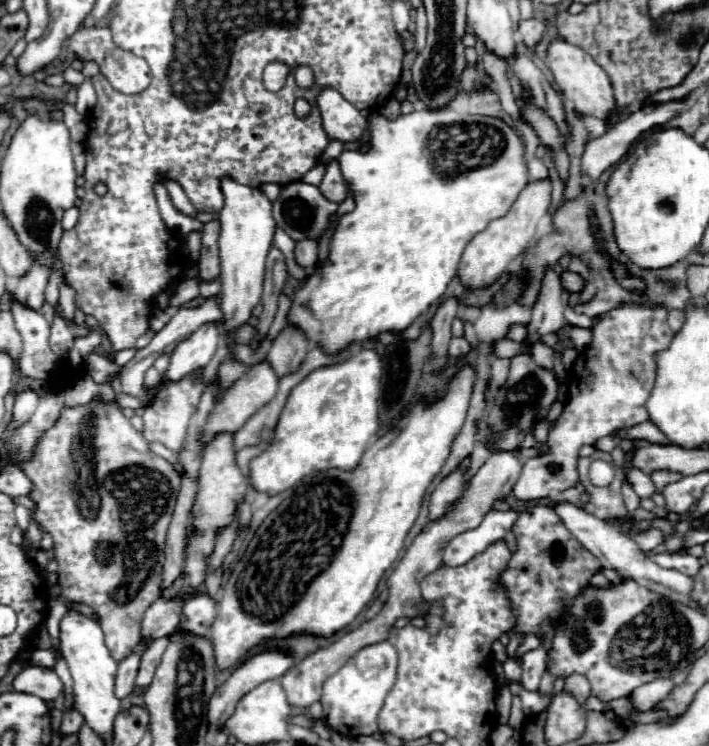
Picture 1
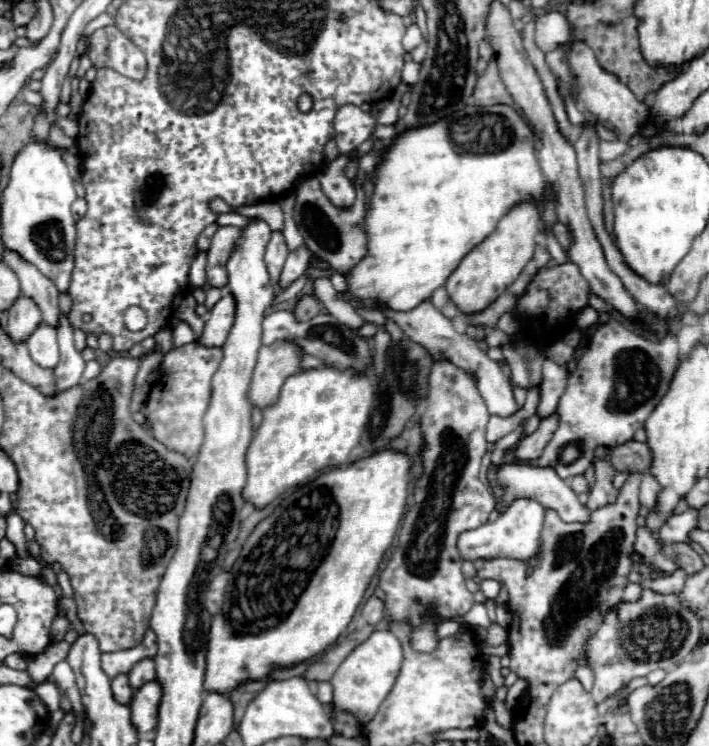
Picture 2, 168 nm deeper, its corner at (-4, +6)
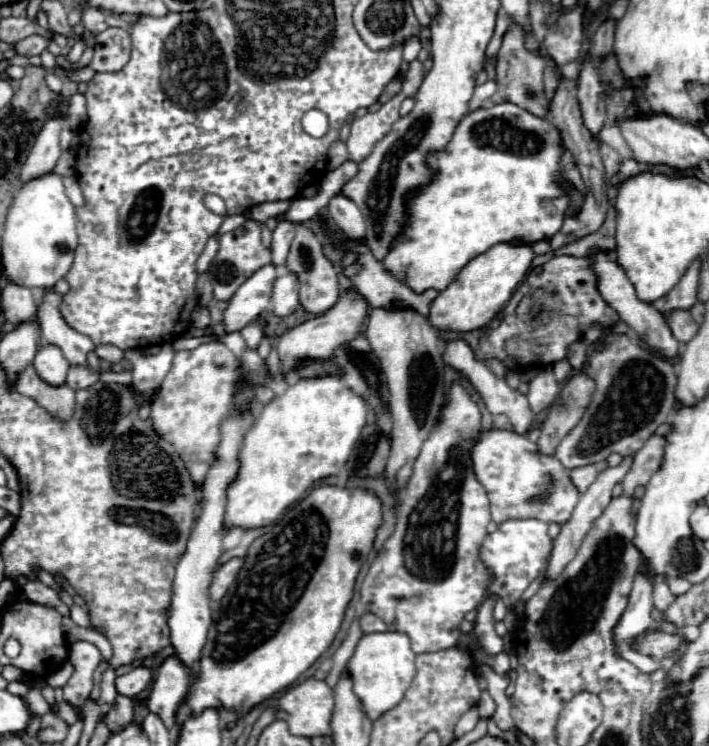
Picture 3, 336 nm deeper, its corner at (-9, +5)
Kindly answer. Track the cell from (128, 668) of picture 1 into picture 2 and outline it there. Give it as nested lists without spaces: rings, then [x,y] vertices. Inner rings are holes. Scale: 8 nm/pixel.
[[[121,674],[117,676],[113,682],[111,682],[111,690],[113,690],[113,698],[119,702],[119,704],[129,704],[131,702],[131,696],[133,696],[133,690],[129,688],[129,682],[127,682],[127,676]]]

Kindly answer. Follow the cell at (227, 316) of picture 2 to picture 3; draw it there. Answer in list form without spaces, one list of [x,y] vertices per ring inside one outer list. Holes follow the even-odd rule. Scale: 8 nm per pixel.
[[[264,265],[238,287],[238,291],[228,301],[228,307],[222,315],[222,325],[226,333],[240,331],[270,307],[274,279],[276,279],[276,267]]]

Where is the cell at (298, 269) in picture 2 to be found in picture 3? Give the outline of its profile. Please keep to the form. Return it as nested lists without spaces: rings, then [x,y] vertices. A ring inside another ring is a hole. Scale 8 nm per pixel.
[[[284,271],[276,277],[272,289],[272,313],[278,317],[292,315],[298,307],[298,291],[298,277],[294,277],[294,273]]]

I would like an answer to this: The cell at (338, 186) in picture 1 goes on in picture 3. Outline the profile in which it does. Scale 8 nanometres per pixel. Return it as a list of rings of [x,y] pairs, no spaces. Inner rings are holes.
[[[338,193],[330,199],[328,211],[332,221],[350,237],[350,239],[362,239],[364,237],[364,217],[358,205],[350,201],[350,197]]]

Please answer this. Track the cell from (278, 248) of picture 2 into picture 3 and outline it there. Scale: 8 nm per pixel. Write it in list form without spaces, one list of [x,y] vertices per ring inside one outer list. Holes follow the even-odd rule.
[[[280,221],[272,233],[272,265],[274,267],[282,267],[286,263],[292,239],[294,239],[294,223]]]

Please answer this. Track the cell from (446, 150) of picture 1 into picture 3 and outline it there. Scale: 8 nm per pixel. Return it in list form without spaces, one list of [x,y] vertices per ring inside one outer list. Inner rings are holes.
[[[500,103],[494,105],[490,109],[476,109],[472,113],[468,113],[456,127],[454,137],[450,141],[450,145],[446,145],[448,149],[444,149],[442,153],[430,153],[430,157],[426,159],[426,165],[430,165],[430,173],[434,173],[434,181],[430,181],[430,185],[426,185],[426,189],[422,189],[422,193],[414,193],[414,197],[410,197],[410,217],[406,217],[406,229],[402,229],[402,233],[398,233],[398,237],[394,237],[388,255],[382,259],[382,265],[386,267],[388,273],[392,273],[394,277],[398,277],[404,285],[408,285],[414,293],[424,293],[426,289],[436,289],[436,291],[444,291],[454,277],[458,275],[458,271],[476,255],[488,251],[492,245],[502,243],[502,241],[516,241],[522,239],[526,243],[534,243],[540,241],[544,237],[552,237],[554,233],[558,233],[558,229],[562,227],[564,221],[564,213],[570,205],[570,201],[566,199],[566,193],[556,185],[556,179],[562,177],[562,169],[560,169],[560,155],[562,155],[562,145],[560,145],[560,133],[558,129],[548,121],[548,119],[538,119],[532,113],[528,113],[526,109],[514,105],[514,103]],[[550,199],[550,215],[544,215],[544,205]]]

